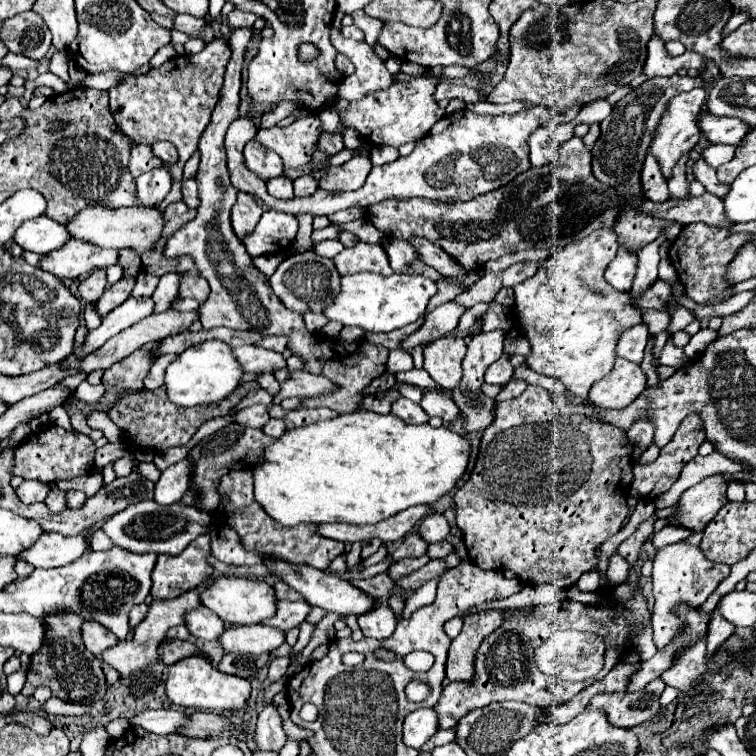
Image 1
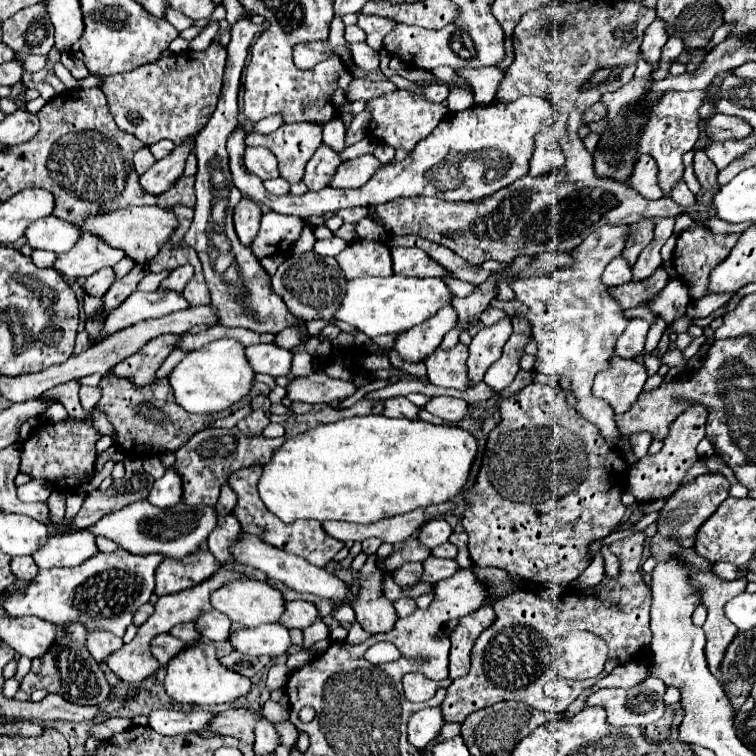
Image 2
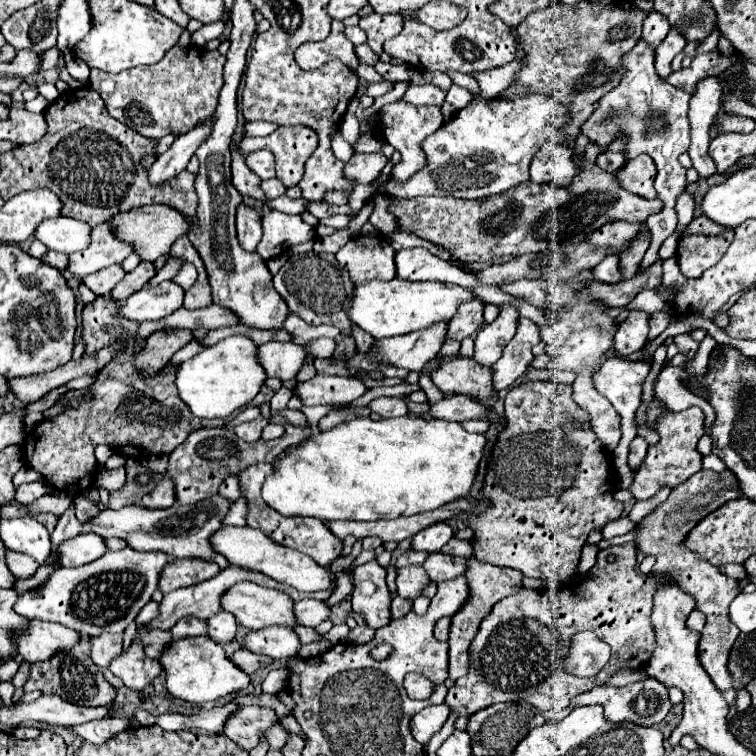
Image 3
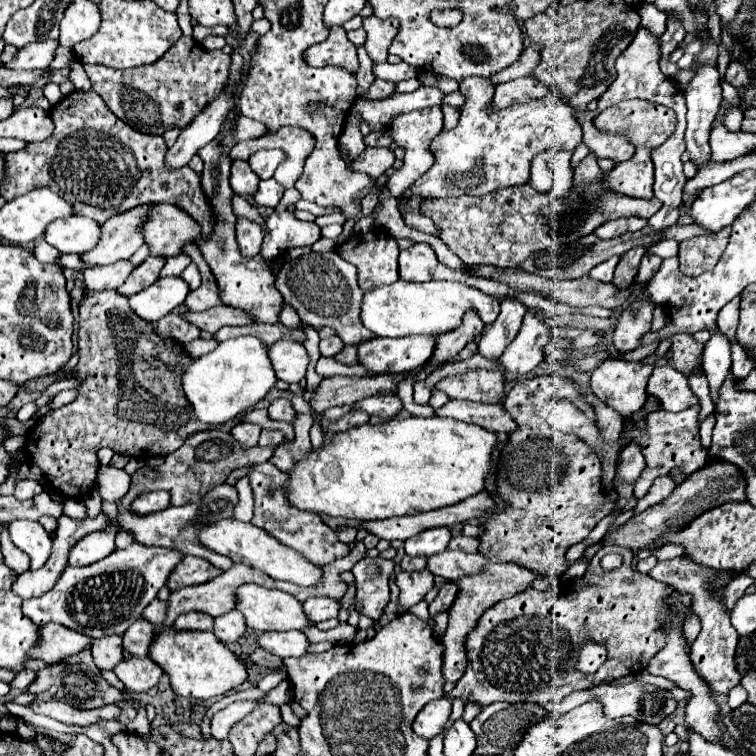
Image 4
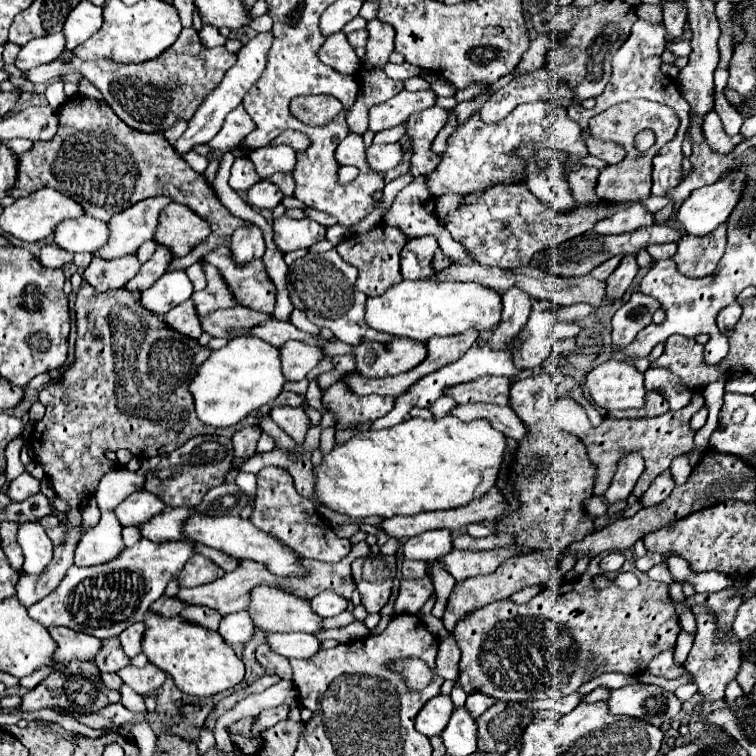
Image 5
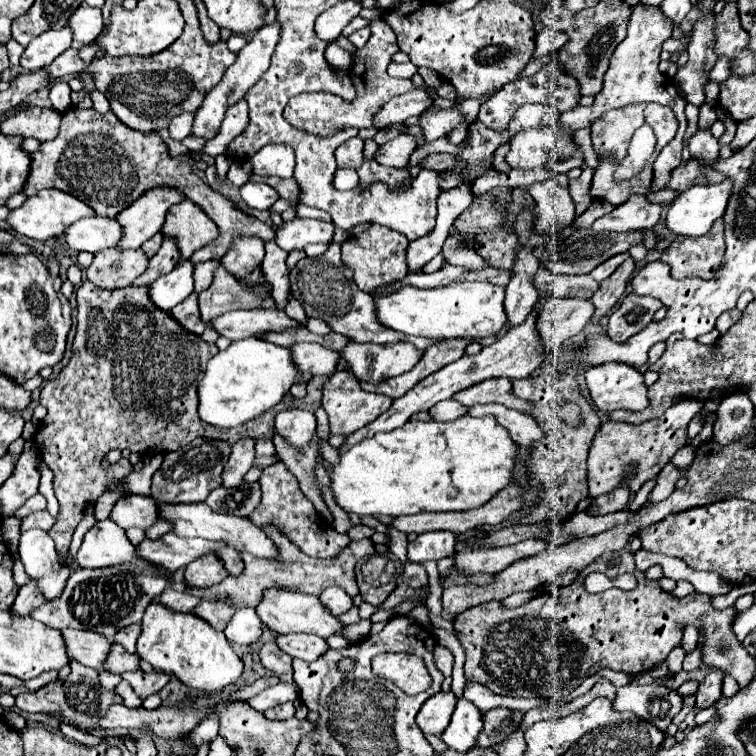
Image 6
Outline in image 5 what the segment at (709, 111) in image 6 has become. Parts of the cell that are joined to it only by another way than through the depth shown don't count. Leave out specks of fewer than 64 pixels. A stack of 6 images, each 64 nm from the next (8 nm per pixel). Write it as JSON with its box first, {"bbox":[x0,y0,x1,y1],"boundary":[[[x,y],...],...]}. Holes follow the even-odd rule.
{"bbox":[702,110,742,154],"boundary":[[[714,110],[704,116],[702,132],[704,132],[704,138],[708,140],[708,144],[710,144],[714,150],[722,152],[722,154],[732,152],[734,146],[742,142],[742,136],[740,136],[740,134],[736,134],[736,136],[732,136],[732,138],[724,134],[722,122],[720,122],[720,118],[718,118],[718,114],[716,114]]]}

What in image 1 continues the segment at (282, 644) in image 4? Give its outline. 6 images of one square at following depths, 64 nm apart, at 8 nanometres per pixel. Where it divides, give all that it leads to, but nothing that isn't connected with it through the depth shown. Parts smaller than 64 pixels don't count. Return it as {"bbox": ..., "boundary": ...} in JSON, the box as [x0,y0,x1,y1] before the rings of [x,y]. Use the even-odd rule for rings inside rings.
{"bbox":[220,624,286,656],"boundary":[[[266,624],[228,628],[220,638],[220,644],[224,646],[226,652],[256,654],[256,656],[270,654],[284,642],[286,632],[280,632],[278,628],[268,628]]]}

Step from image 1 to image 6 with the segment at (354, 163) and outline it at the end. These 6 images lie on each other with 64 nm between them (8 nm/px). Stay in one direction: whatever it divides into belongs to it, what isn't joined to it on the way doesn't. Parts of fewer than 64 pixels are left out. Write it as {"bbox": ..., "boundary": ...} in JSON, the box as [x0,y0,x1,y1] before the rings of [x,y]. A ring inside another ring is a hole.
{"bbox":[374,134,416,168],"boundary":[[[400,134],[394,140],[382,144],[374,156],[384,166],[394,166],[394,168],[408,168],[410,156],[416,150],[416,138],[412,134]]]}

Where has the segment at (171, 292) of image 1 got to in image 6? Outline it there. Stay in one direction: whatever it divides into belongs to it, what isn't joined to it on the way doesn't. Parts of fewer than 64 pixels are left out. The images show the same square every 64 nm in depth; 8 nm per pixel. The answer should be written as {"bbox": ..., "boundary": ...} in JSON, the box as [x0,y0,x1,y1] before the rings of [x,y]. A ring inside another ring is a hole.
{"bbox":[194,260,220,292],"boundary":[[[218,260],[196,264],[196,270],[194,270],[194,282],[196,282],[194,290],[196,292],[202,292],[202,290],[206,290],[212,284],[212,274],[216,272],[216,266],[220,266]]]}

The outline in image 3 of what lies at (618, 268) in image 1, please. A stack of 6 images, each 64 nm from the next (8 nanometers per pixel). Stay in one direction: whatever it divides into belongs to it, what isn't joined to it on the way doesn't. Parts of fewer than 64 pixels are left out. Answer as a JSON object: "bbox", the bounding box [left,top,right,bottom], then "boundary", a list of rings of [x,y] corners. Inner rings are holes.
{"bbox":[592,256,620,284],"boundary":[[[608,256],[608,258],[604,258],[604,260],[592,270],[592,274],[594,274],[594,278],[600,280],[600,282],[608,282],[608,284],[620,282],[618,256]]]}

